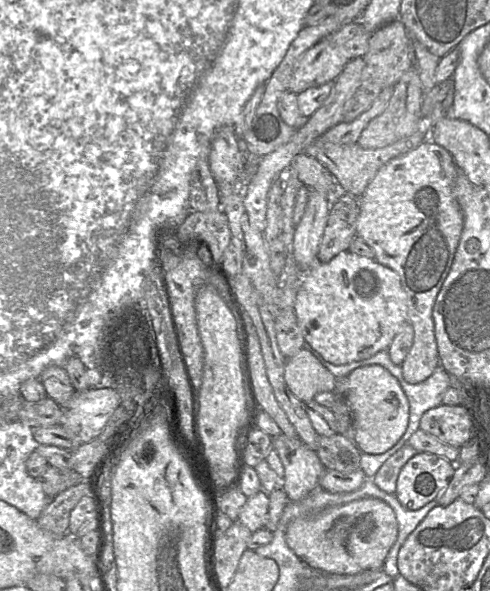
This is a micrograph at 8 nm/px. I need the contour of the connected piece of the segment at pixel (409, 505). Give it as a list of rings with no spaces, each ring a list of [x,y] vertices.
[[[418,452],[401,469],[395,495],[404,508],[418,510],[444,491],[455,468],[444,457]]]

